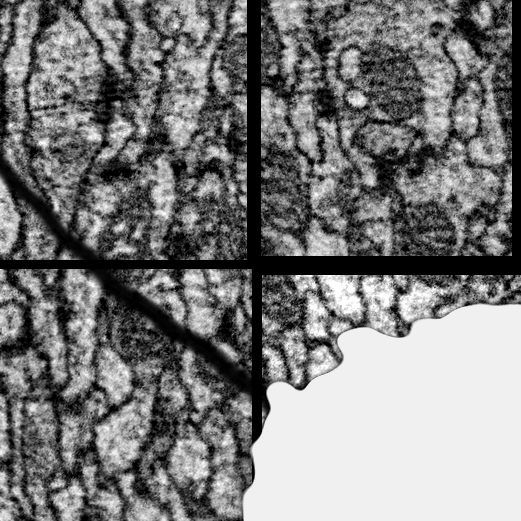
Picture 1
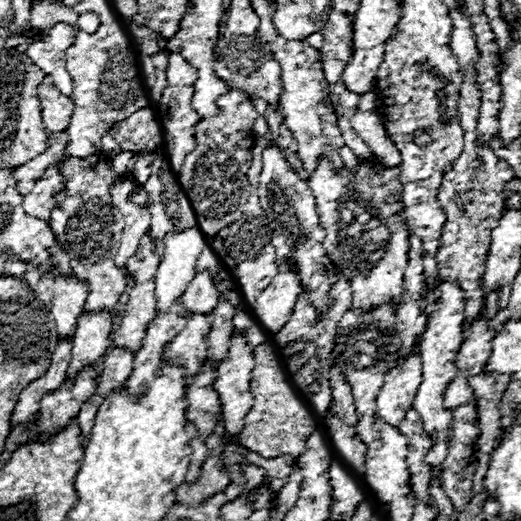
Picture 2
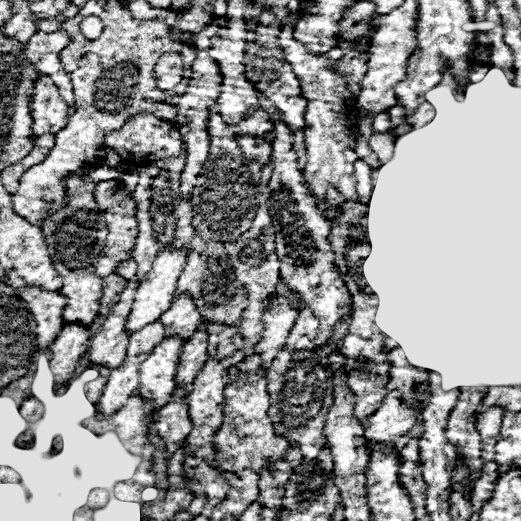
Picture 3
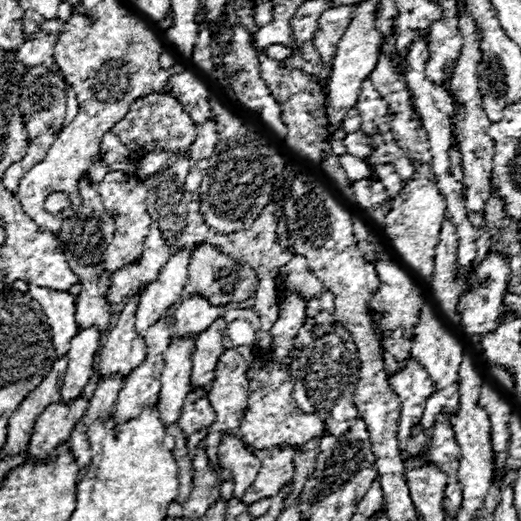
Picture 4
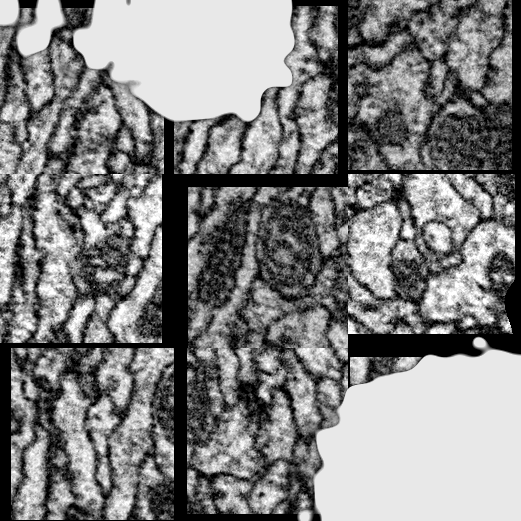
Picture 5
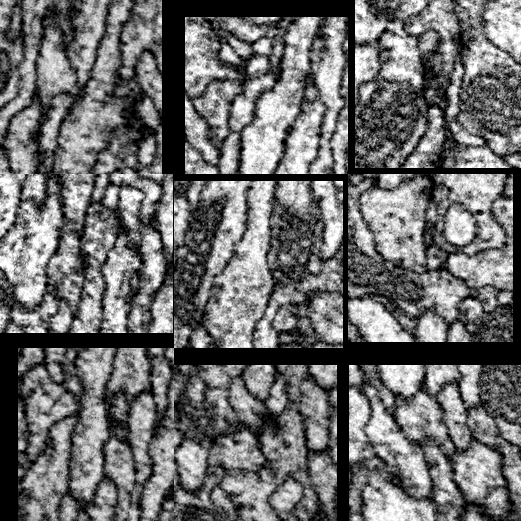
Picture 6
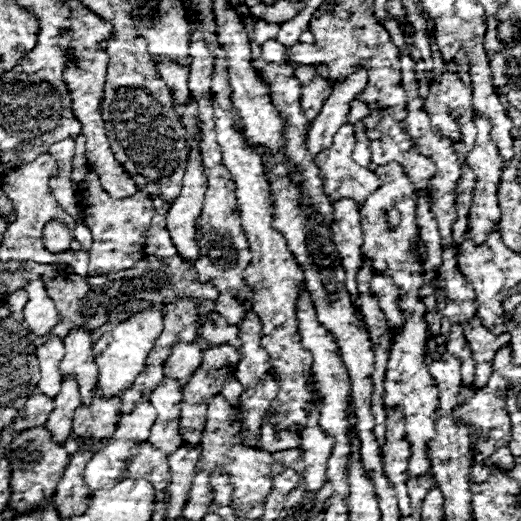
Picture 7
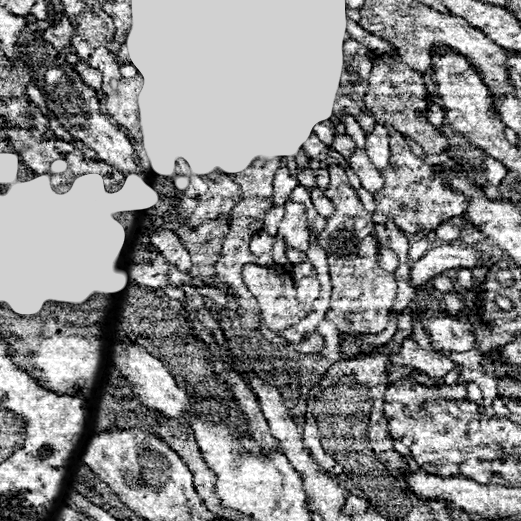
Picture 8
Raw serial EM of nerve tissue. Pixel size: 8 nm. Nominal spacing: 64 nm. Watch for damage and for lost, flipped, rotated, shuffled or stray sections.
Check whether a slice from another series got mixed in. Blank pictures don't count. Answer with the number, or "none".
8

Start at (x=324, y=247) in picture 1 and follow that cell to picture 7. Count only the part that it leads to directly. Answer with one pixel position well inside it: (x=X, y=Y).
(x=120, y=354)

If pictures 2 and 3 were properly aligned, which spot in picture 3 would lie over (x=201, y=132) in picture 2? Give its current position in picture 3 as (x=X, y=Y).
(x=218, y=135)

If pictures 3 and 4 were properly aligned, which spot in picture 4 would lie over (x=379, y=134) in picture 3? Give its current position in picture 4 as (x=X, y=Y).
(x=353, y=128)

